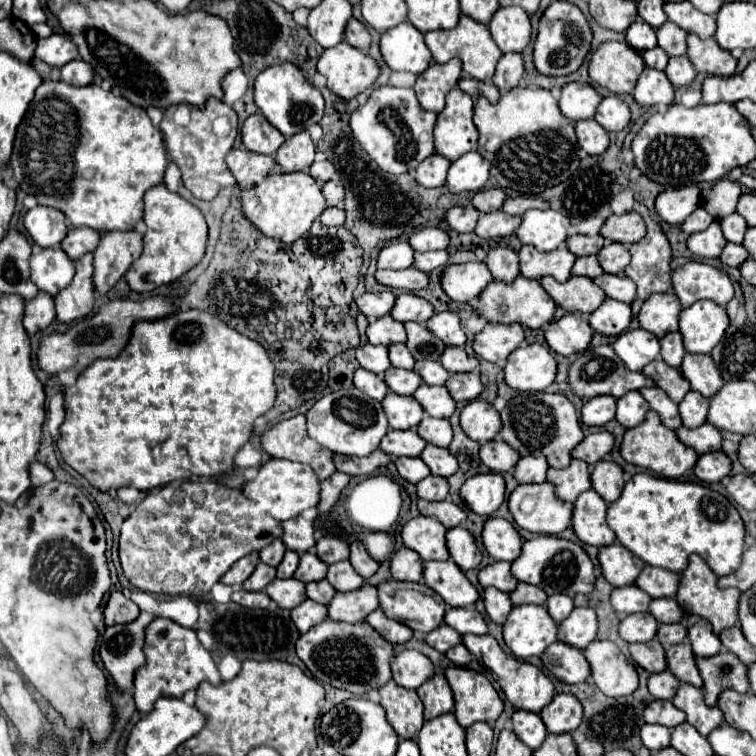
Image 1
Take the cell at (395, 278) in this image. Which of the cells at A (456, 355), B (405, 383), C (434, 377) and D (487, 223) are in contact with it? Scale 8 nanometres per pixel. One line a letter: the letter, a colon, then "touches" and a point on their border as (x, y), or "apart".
A: apart
B: apart
C: apart
D: apart

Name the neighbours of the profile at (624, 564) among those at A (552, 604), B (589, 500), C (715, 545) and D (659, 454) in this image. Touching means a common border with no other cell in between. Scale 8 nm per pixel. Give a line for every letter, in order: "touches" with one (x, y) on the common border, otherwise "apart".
A: apart
B: touches (608, 544)
C: touches (631, 551)
D: apart

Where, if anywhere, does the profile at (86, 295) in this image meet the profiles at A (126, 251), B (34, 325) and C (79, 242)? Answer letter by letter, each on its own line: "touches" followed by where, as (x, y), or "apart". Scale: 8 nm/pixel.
A: touches (92, 274)
B: touches (54, 308)
C: touches (83, 255)

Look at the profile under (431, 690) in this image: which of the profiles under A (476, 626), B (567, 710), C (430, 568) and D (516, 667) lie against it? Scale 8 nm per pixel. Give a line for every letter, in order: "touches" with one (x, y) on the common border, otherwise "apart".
A: apart
B: apart
C: apart
D: apart

